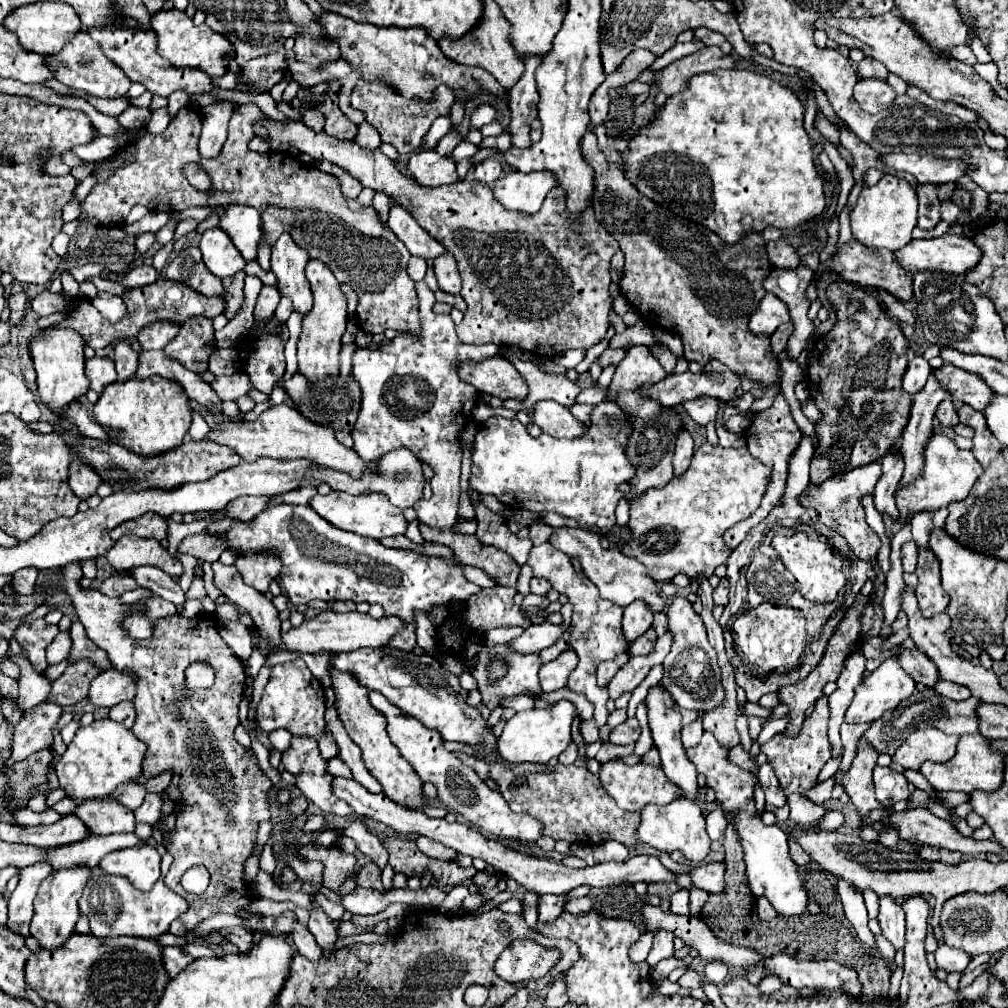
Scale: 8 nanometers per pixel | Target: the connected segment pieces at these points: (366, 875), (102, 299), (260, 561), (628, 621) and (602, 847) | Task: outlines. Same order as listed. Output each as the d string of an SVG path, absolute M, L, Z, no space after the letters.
M373 862L365 864L361 868L361 872L359 872L357 884L359 886L365 886L365 888L375 888L375 890L381 890L383 892L383 886L381 886L381 870Z
M99 292L99 294L91 300L91 304L93 304L107 320L111 320L111 322L119 322L121 316L127 314L127 306L125 306L123 298L121 298L121 296L115 296L115 294L111 294L111 292Z
M247 554L239 556L235 566L249 586L265 594L269 590L271 580L279 576L281 560L275 554Z
M635 600L635 604L629 604L623 610L623 632L627 642L633 642L637 636L641 636L653 622L653 612L647 608L647 604Z
M603 842L599 846L593 848L595 854L595 862L625 862L629 858L629 850L619 844L619 842Z

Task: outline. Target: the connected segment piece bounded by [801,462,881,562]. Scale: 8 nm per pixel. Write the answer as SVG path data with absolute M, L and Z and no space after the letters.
M871 462L867 466L859 466L853 468L851 472L845 472L841 476L829 478L825 480L819 488L811 486L811 494L805 498L801 496L801 504L803 506L813 506L819 512L819 520L823 524L827 524L829 528L833 528L835 532L839 532L851 546L851 550L855 552L855 556L859 560L865 562L873 562L877 558L877 552L881 548L881 538L877 536L877 532L867 524L865 520L865 510L861 504L861 498L865 494L873 494L875 484L879 482L881 476L881 466L879 462Z

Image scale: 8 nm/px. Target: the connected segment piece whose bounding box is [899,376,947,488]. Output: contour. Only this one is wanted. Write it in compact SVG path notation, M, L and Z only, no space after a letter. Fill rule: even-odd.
M929 376L923 390L913 394L913 406L911 416L907 422L907 428L901 434L901 452L905 458L905 472L899 482L899 488L905 488L907 484L915 482L923 472L923 452L927 446L927 440L933 436L933 418L935 410L941 400L947 398L947 392L939 386L939 382Z

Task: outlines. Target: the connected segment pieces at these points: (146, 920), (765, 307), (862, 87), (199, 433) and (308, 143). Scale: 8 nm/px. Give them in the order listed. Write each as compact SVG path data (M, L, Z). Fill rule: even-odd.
M105 872L93 874L83 890L79 900L81 916L89 918L91 934L97 938L115 938L115 936L141 936L157 938L169 930L169 924L187 910L187 902L169 890L163 880L159 880L151 892L135 890L123 876L107 876Z
M765 294L759 308L753 312L749 330L753 334L765 334L771 336L779 324L789 322L789 308L783 300L779 300L773 294Z
M869 78L869 80L859 80L855 84L855 100L869 114L887 110L893 98L895 98L895 92L887 86L885 80Z
M193 412L193 422L191 422L191 428L189 428L189 438L197 442L197 440L203 440L207 436L207 432L209 432L207 422L197 412Z
M267 120L265 124L255 128L257 136L265 136L271 142L271 150L285 152L287 146L295 146L297 150L313 156L315 160L329 160L337 166L345 168L351 176L361 180L363 186L373 188L375 192L387 192L389 198L395 198L407 208L415 220L439 240L457 260L459 274L463 278L461 296L467 300L467 310L463 322L457 326L457 336L463 344L497 344L497 346L515 346L523 352L541 358L555 358L571 348L591 348L599 340L603 340L609 328L609 262L611 256L619 250L615 238L595 220L593 212L583 214L583 234L573 232L567 224L565 216L565 192L561 188L553 188L543 208L537 214L511 212L503 208L495 198L489 186L479 182L461 180L449 186L425 188L409 180L407 174L399 172L393 162L381 154L379 150L367 150L355 144L353 140L339 140L325 132L313 132L303 122L277 124Z

